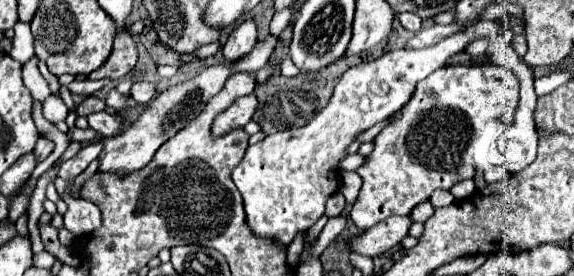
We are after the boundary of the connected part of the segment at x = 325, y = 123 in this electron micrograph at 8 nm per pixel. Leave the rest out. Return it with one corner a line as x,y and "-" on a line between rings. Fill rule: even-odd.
480,21
478,25
470,27
466,33
454,33
440,43
426,47
426,49
394,49
384,53
382,57
350,67
338,85
334,87
334,95
330,103
304,127
300,129
284,129
272,135
266,135
262,141
250,145
240,161
240,165
232,171
232,181
236,183
238,191
244,199
244,213
246,213
246,225
252,229
256,237
262,237
270,243
276,243
280,247
288,247
298,235
308,231
322,215
324,207
330,195
338,191
338,165
346,157
348,145
366,129
372,125
384,121
386,117
400,111
400,107
412,97
412,89
416,89
416,83
426,79
432,71
440,69
454,53
462,51
466,43
480,37
496,37
498,35
498,21

